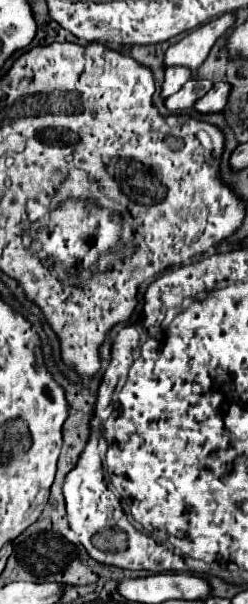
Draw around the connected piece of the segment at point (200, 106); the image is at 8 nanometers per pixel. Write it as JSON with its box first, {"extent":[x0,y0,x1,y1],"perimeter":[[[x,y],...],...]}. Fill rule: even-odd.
{"extent":[194,82,230,112],"perimeter":[[[216,82],[212,90],[194,104],[194,108],[198,112],[222,112],[226,108],[226,96],[230,96],[230,84]]]}

